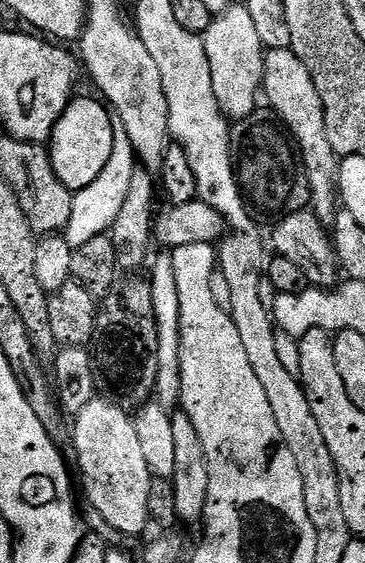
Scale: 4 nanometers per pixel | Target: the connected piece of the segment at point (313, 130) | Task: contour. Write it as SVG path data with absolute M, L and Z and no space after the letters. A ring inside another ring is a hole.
M274 46L274 49L269 49L266 52L265 58L265 78L263 80L263 95L266 96L271 105L269 107L273 113L281 118L284 125L291 132L292 137L298 144L301 152L301 158L305 165L308 182L310 183L310 205L315 216L318 217L319 222L327 226L333 225L334 217L340 211L340 198L337 194L337 170L340 163L340 158L332 150L332 144L328 140L327 127L324 125L323 103L320 102L320 88L313 78L308 66L300 63L294 51L289 46Z

